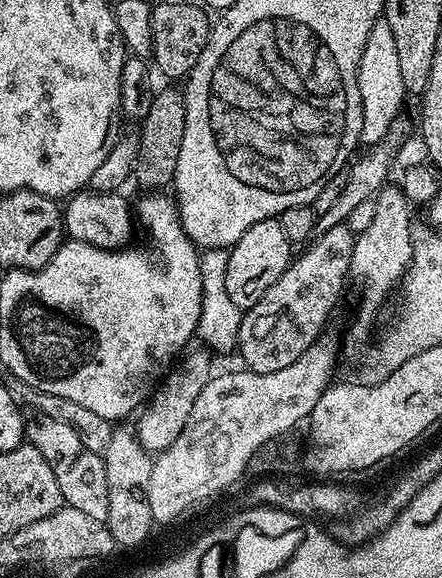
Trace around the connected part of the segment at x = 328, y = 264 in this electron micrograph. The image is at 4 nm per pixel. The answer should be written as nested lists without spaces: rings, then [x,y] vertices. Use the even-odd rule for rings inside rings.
[[[346,223],[333,225],[324,235],[318,236],[306,248],[304,255],[296,254],[291,264],[281,273],[281,277],[265,293],[257,305],[246,308],[241,329],[239,330],[238,358],[243,358],[242,366],[253,373],[277,373],[277,369],[285,369],[285,365],[293,365],[313,341],[324,334],[327,318],[335,311],[339,298],[343,295],[343,278],[346,280],[351,274],[351,258],[355,248],[356,234],[347,227]]]

